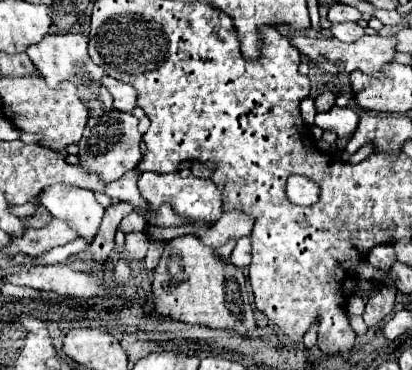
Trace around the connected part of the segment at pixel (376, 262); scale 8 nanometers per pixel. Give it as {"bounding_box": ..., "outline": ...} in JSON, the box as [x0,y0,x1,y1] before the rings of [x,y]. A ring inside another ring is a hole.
{"bounding_box":[367,245,396,270],"outline":[[[379,245],[370,250],[367,261],[377,269],[390,270],[392,263],[396,261],[396,255],[392,245]]]}

